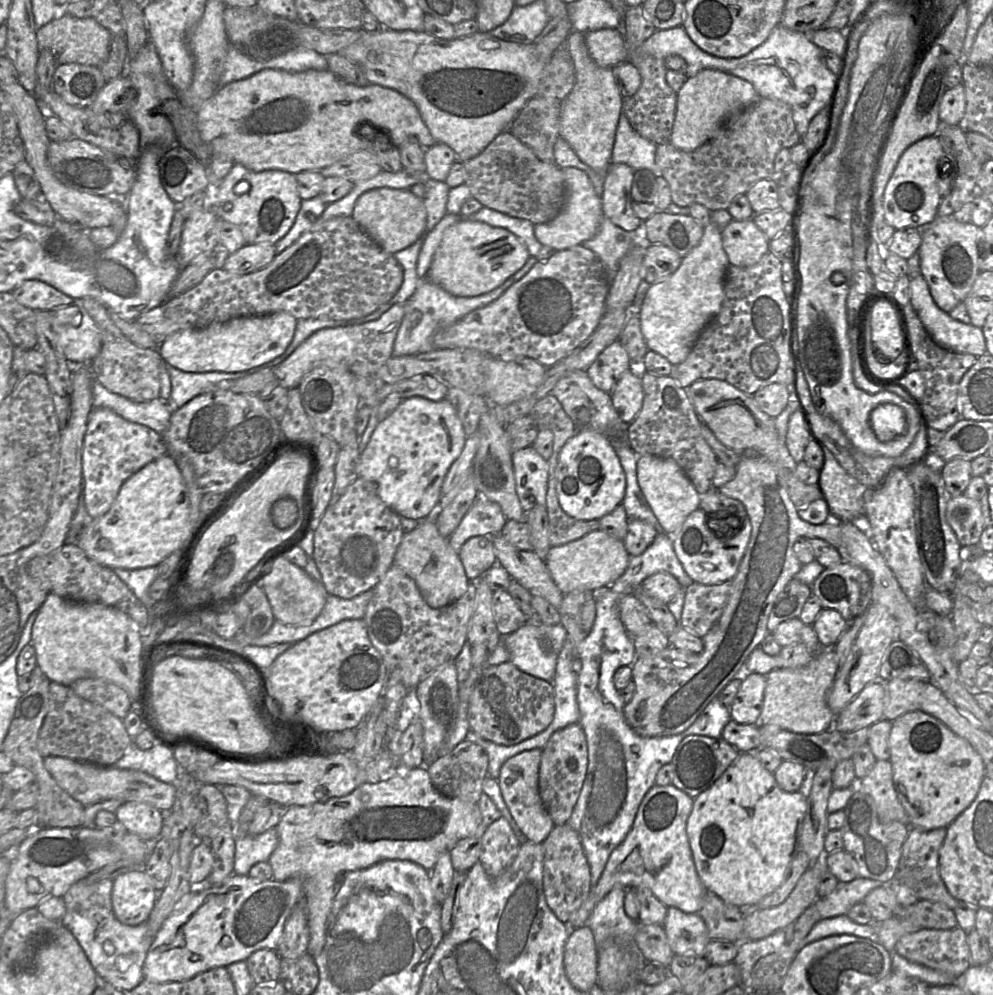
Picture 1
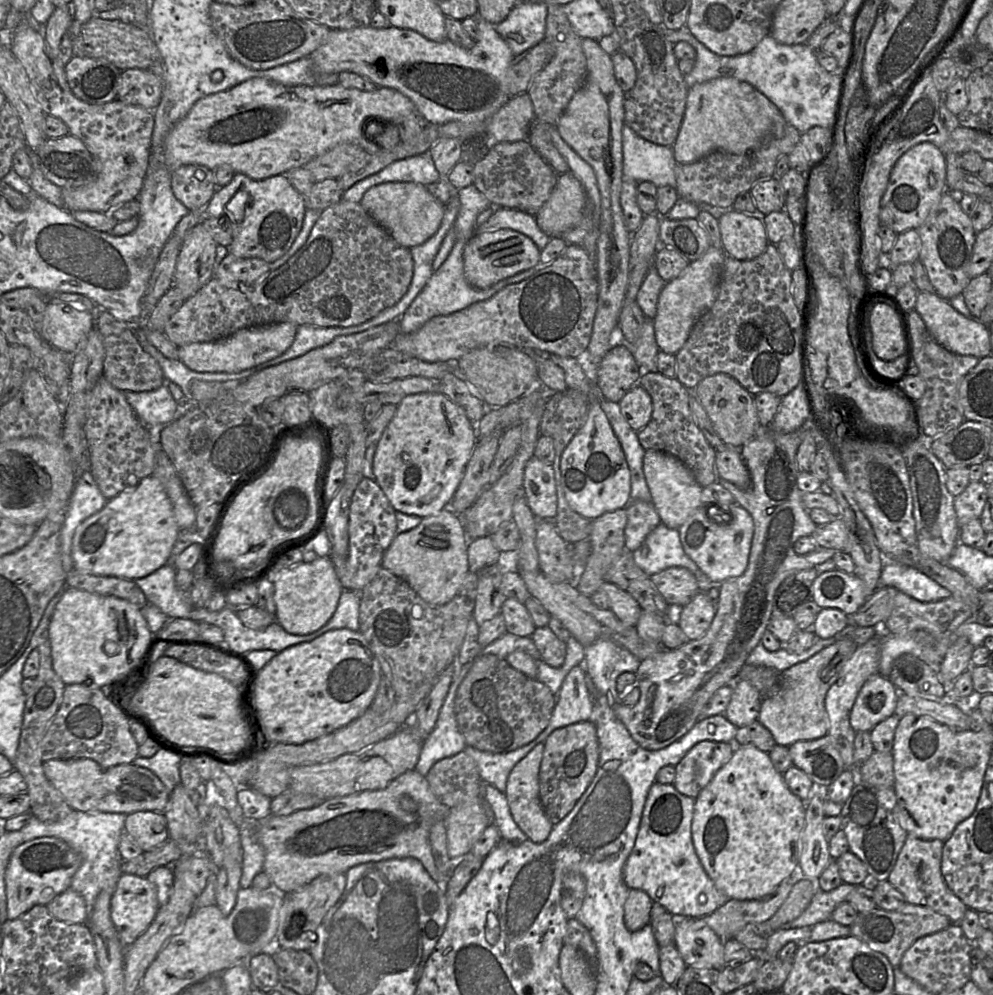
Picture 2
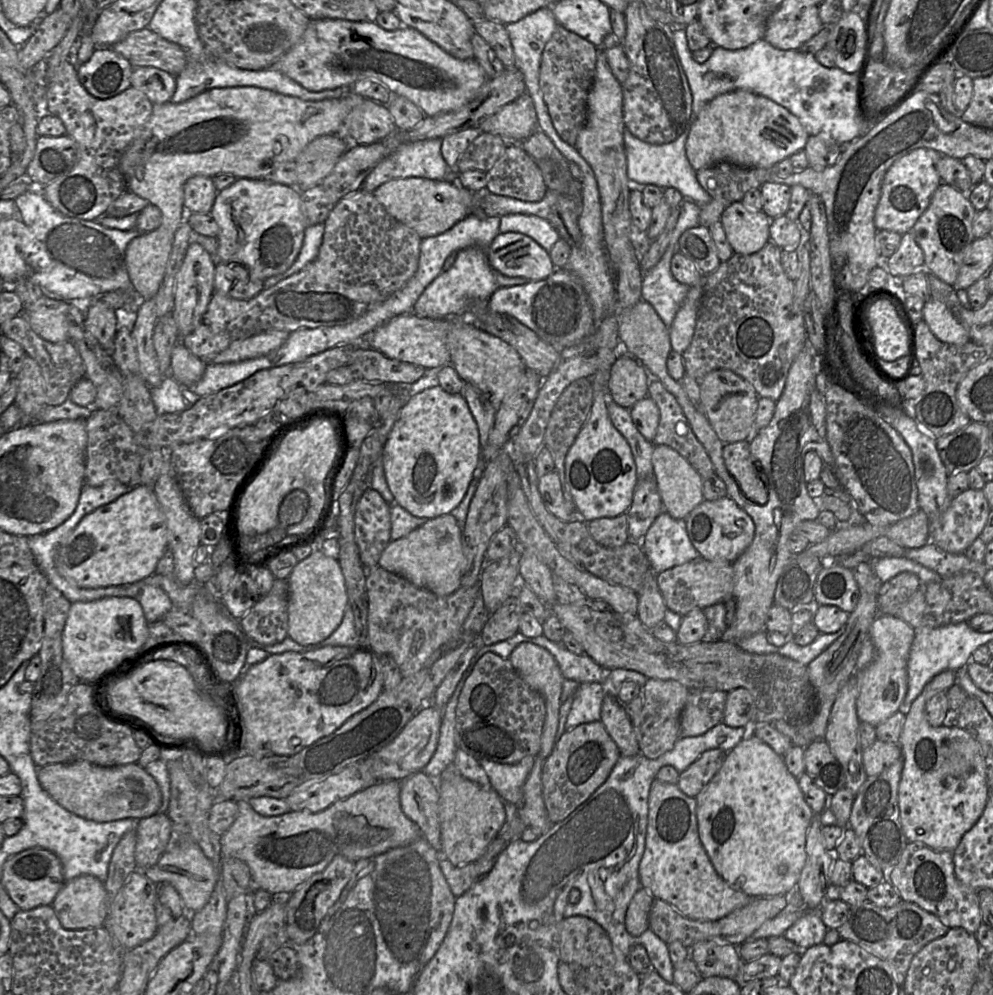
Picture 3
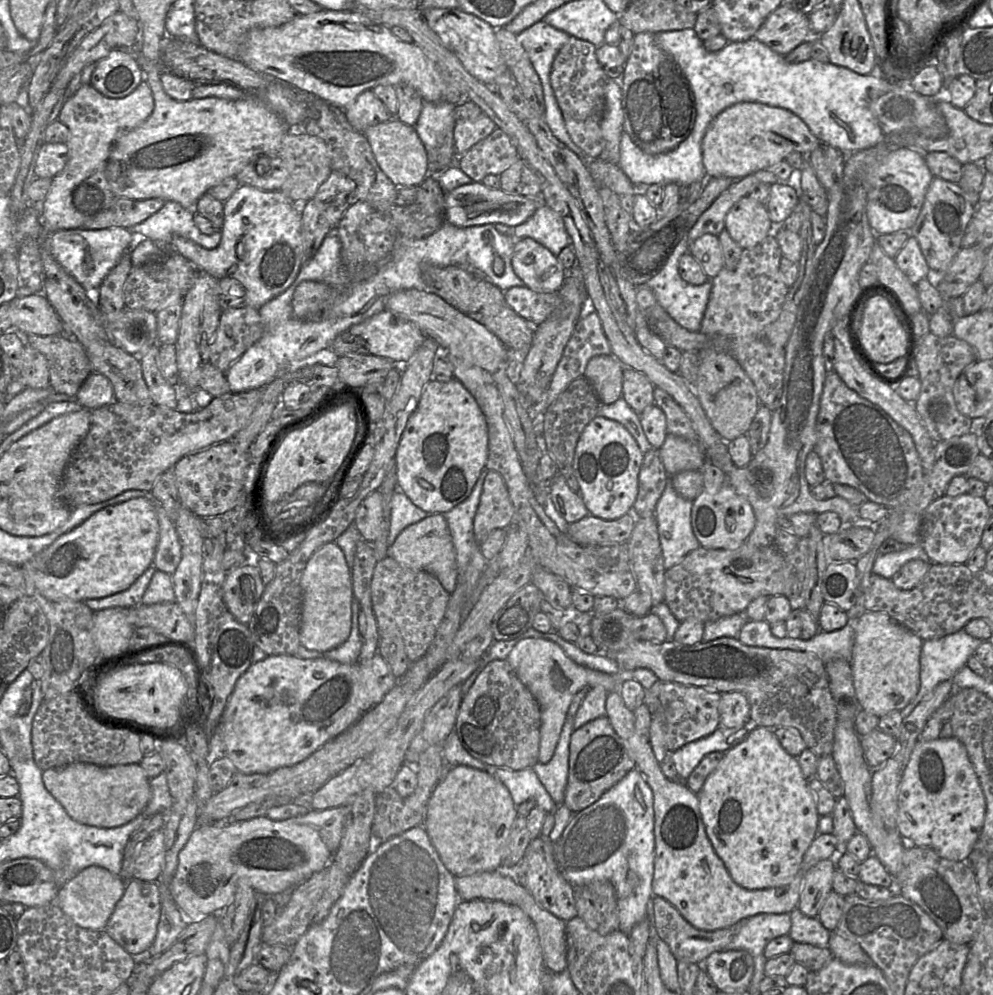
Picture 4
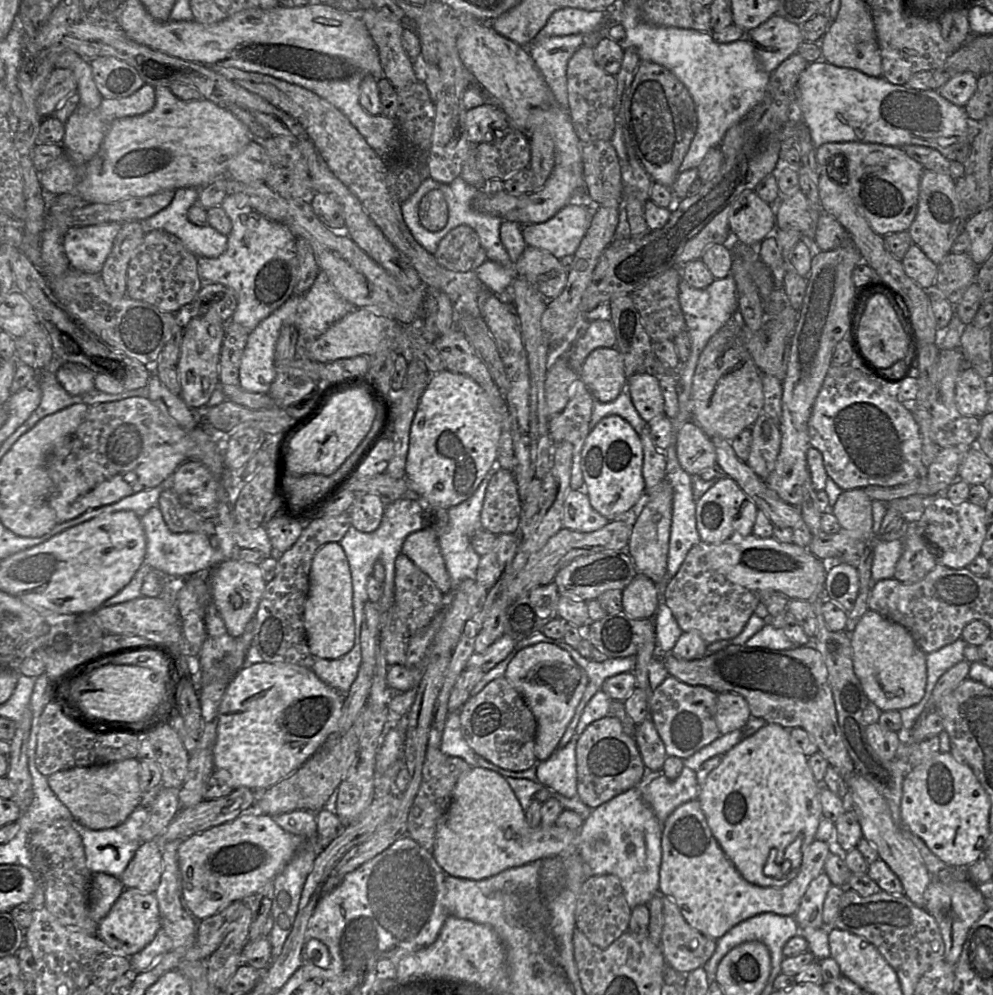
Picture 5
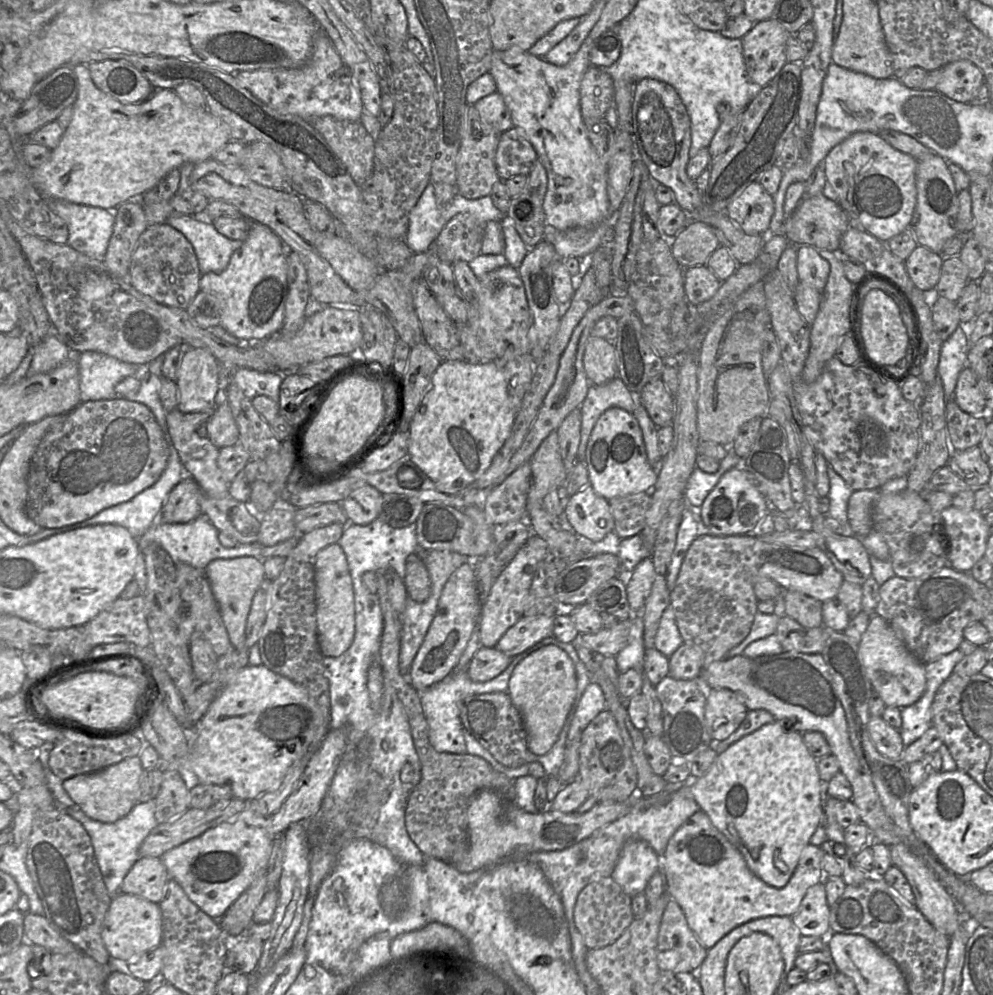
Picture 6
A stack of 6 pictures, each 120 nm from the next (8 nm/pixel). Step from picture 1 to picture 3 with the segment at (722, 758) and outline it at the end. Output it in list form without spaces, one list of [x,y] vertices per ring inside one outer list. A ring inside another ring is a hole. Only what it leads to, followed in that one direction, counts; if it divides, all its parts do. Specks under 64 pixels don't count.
[[[716,748],[703,752],[685,771],[677,785],[689,797],[696,797],[719,771],[728,752]]]

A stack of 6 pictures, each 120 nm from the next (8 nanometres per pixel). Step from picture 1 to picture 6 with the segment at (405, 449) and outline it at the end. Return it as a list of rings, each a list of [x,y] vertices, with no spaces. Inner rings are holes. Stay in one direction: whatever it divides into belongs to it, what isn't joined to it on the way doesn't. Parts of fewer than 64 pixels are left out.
[[[444,360],[410,422],[407,456],[440,491],[464,491],[488,469],[509,437],[517,412],[505,376],[494,362]]]

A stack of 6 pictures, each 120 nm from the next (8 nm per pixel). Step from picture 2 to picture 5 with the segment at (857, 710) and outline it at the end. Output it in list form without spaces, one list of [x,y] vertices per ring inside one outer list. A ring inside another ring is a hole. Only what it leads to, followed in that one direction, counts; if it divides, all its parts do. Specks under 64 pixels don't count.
[[[869,609],[850,635],[854,672],[871,703],[874,703],[883,712],[889,710],[899,711],[922,700],[927,685],[927,654],[919,648],[905,627]]]

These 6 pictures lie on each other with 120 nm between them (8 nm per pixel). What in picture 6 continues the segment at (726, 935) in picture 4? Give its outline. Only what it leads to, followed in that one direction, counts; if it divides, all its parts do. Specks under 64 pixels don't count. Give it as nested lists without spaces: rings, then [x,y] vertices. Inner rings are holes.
[[[670,899],[667,903],[658,931],[657,964],[661,971],[691,972],[704,961],[708,950],[698,941],[689,928],[685,915],[679,904]]]

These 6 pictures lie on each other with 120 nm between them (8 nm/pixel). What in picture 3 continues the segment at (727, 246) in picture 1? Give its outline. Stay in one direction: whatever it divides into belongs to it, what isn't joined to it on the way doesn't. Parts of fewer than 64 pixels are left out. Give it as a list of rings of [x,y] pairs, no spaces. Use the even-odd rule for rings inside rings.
[[[741,201],[728,205],[720,221],[727,240],[737,254],[756,253],[770,240],[771,219],[763,211],[746,208]]]

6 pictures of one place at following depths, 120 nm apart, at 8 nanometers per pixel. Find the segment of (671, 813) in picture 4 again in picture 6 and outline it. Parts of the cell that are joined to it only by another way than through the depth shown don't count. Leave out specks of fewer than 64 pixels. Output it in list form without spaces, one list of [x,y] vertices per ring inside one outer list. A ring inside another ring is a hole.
[[[699,810],[670,838],[661,856],[665,891],[681,907],[689,928],[699,943],[709,950],[735,927],[767,916],[791,917],[799,908],[808,888],[825,882],[821,869],[822,851],[808,844],[788,883],[782,888],[766,884],[748,868],[741,853]]]

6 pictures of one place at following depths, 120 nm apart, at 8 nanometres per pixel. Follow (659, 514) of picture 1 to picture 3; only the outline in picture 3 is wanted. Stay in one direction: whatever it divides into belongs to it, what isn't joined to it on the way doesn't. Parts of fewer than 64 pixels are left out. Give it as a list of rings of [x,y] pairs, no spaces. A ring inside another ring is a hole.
[[[664,444],[654,445],[652,465],[664,510],[675,519],[686,519],[689,513],[704,500],[702,477],[683,456]]]

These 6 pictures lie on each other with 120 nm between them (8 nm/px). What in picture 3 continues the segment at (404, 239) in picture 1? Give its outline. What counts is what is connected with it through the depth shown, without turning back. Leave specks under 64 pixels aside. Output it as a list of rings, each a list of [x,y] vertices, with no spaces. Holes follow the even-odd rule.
[[[423,177],[391,179],[372,193],[393,218],[415,230],[421,239],[441,234],[468,216],[475,194],[461,185]]]

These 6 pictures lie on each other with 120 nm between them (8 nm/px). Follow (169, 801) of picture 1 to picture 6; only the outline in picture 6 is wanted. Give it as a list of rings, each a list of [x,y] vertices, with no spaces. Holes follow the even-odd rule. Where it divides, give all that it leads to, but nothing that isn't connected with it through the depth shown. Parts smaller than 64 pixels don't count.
[[[138,756],[127,758],[98,772],[80,774],[63,781],[62,786],[72,801],[91,819],[114,823],[126,816],[138,802],[143,767]]]

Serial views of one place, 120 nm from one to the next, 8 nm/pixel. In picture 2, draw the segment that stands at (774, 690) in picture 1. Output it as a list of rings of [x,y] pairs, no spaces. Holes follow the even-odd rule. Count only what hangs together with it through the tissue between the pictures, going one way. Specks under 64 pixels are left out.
[[[850,639],[839,640],[806,661],[780,672],[779,689],[774,695],[762,699],[757,719],[772,733],[776,744],[789,747],[797,741],[815,740],[828,734],[826,694],[857,647],[858,644]]]

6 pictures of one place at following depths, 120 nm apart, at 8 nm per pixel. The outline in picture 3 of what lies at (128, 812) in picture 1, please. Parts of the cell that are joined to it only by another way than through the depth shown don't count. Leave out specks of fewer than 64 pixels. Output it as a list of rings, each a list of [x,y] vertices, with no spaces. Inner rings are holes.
[[[166,813],[143,818],[136,824],[135,861],[137,869],[145,870],[157,864],[167,851],[174,824]]]

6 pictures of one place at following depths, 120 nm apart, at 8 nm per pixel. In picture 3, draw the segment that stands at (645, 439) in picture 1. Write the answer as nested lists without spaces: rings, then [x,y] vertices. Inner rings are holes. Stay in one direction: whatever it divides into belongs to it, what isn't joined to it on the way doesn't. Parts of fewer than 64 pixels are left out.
[[[655,378],[649,381],[648,396],[659,409],[659,423],[652,444],[664,444],[676,450],[702,479],[712,476],[715,473],[712,461],[675,397]]]

